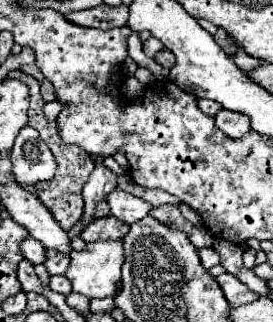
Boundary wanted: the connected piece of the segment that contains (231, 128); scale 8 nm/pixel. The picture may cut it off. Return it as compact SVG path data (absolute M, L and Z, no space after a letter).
M221 109L215 115L215 125L231 139L241 139L251 127L249 127L249 119L247 115L241 113L233 113L233 111L225 111Z

